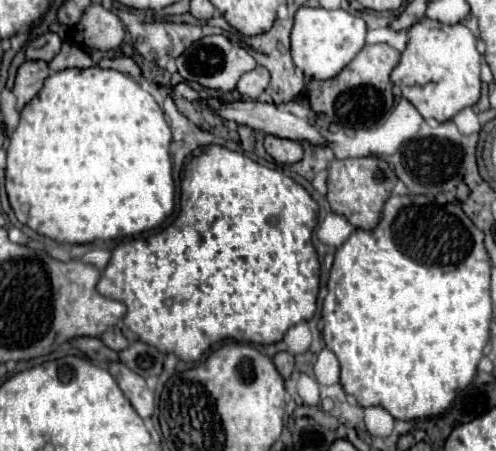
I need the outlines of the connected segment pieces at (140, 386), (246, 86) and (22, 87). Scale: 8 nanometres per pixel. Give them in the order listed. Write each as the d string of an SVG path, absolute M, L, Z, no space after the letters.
M122 362L110 364L108 370L122 388L122 392L126 394L126 398L130 400L130 404L134 406L134 410L144 420L150 418L154 412L154 392L146 386L146 380L136 372L130 372L130 368L126 368Z
M256 66L254 70L246 72L240 80L238 80L238 86L236 90L244 96L244 98L260 98L260 94L266 90L270 82L270 72L264 68L264 66Z
M26 60L18 74L16 74L16 82L14 82L14 94L18 98L18 110L24 108L24 104L28 104L42 88L44 80L50 76L50 68L48 62L44 60Z

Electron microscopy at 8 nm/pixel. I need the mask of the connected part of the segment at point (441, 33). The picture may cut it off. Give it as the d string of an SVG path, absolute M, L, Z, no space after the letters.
M422 18L408 30L408 36L410 42L390 80L416 106L424 120L452 120L462 108L474 106L480 100L480 52L476 50L474 34L464 24L450 26Z

